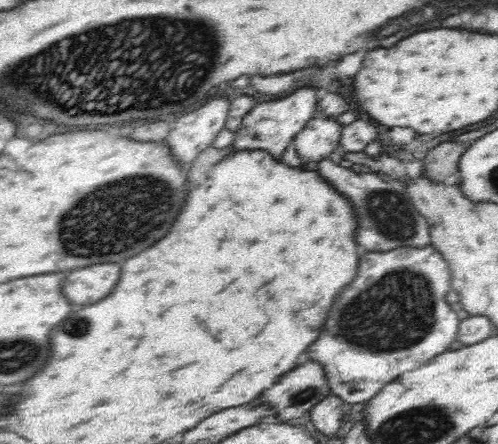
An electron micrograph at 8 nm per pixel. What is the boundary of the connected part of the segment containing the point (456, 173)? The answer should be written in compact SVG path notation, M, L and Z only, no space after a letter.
M473 141L442 142L427 152L423 158L423 166L429 170L429 175L434 180L453 182L461 176L461 158L472 143Z

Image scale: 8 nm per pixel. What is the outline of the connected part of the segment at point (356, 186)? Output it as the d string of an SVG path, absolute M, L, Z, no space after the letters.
M328 156L320 158L318 161L318 170L322 172L324 178L328 178L340 192L344 192L346 196L350 196L356 204L356 210L360 214L360 234L358 234L358 242L362 246L366 246L368 251L374 250L376 252L388 252L398 247L424 247L431 244L431 224L428 219L415 207L409 195L405 192L405 186L401 181L393 180L392 182L385 182L378 172L358 173L348 168L342 168L335 164Z

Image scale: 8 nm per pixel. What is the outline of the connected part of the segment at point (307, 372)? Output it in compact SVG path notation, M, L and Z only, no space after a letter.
M307 358L296 370L282 376L282 380L274 388L266 390L264 396L261 396L257 402L274 405L280 413L278 420L289 422L304 417L306 412L311 412L314 406L318 406L322 400L330 398L332 395L336 394L333 394L330 386L330 377L328 377L326 367L320 363L320 360Z

